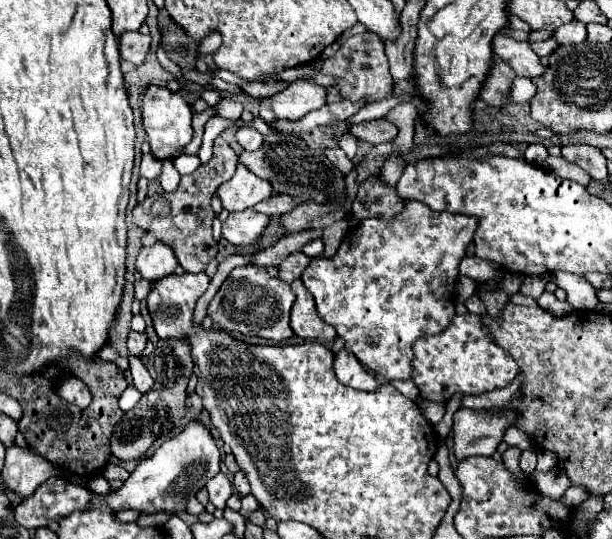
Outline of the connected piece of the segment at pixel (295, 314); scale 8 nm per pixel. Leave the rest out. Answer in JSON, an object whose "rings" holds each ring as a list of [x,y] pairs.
{"rings":[[[293,280],[291,290],[297,296],[293,310],[291,310],[293,332],[305,340],[315,340],[315,342],[323,342],[323,344],[333,342],[337,338],[337,332],[329,324],[323,324],[319,320],[319,316],[315,312],[315,300],[311,300],[311,292],[307,292],[307,288],[303,288],[303,282]]]}

